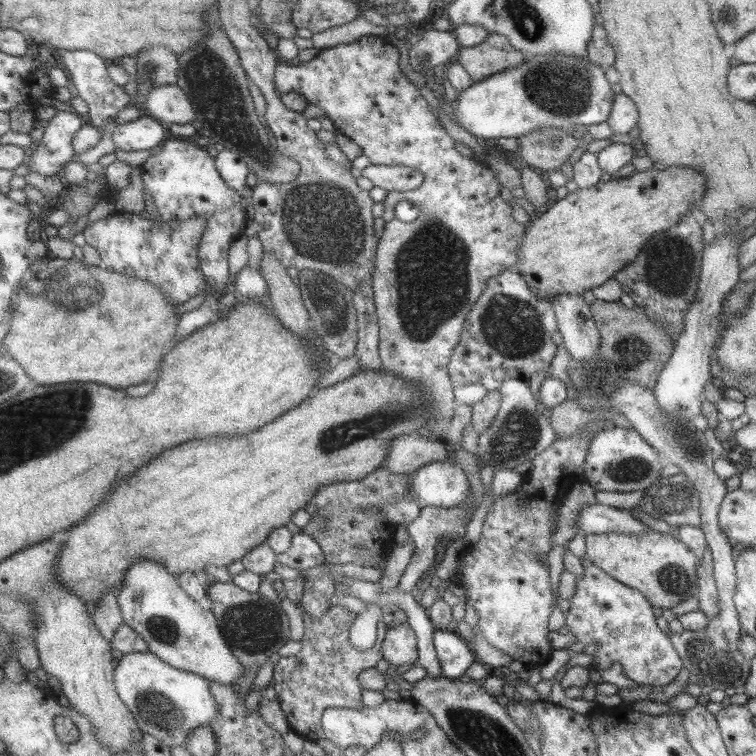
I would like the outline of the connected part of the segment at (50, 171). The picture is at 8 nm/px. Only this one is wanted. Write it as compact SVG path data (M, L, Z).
M57 111L55 115L43 123L43 134L32 153L24 158L22 164L29 172L37 172L43 176L57 176L61 168L72 160L73 145L71 138L85 122L85 118L73 112Z

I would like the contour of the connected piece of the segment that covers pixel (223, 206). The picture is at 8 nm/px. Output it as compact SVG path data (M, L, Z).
M180 139L164 140L163 145L155 153L151 153L139 168L141 171L141 182L143 183L142 194L147 193L147 195L153 197L153 205L157 208L157 212L161 215L163 222L180 222L180 220L197 216L206 224L197 250L198 266L211 294L219 295L227 290L229 287L229 270L227 269L229 245L235 238L243 234L246 222L243 209L241 209L240 192L225 185L207 151L195 143L190 144Z

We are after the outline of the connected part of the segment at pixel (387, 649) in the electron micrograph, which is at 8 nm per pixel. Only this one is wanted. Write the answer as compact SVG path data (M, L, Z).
M407 622L389 624L382 642L382 654L388 664L415 664L417 660L415 631Z

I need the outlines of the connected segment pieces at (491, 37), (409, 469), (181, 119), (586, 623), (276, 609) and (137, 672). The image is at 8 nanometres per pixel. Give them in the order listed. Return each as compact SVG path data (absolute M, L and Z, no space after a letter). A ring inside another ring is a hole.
M488 33L483 42L475 46L460 46L454 61L465 69L472 82L479 82L505 68L519 66L525 58L525 54L515 50L501 34Z
M423 433L393 437L382 464L395 474L409 474L433 461L445 461L448 454L443 441L429 440Z
M173 84L149 90L143 107L143 113L166 125L171 122L187 124L195 119L189 98Z
M586 557L579 563L583 565L583 574L575 576L575 588L565 623L573 638L581 642L593 655L589 667L605 670L613 662L617 662L621 666L623 676L632 680L634 685L661 686L671 682L681 672L681 660L673 649L669 637L655 624L653 605L638 590L617 582L615 578L611 578L609 574L605 574L600 568L591 564Z
M209 580L206 591L211 601L210 610L217 619L221 634L231 653L243 667L238 687L246 692L261 664L267 662L269 656L289 640L287 616L279 604L271 603L257 592L247 592L230 581L221 583Z
M149 651L122 654L113 668L113 684L118 698L133 714L137 727L167 747L185 747L188 735L196 727L207 726L218 714L207 679L177 670Z

